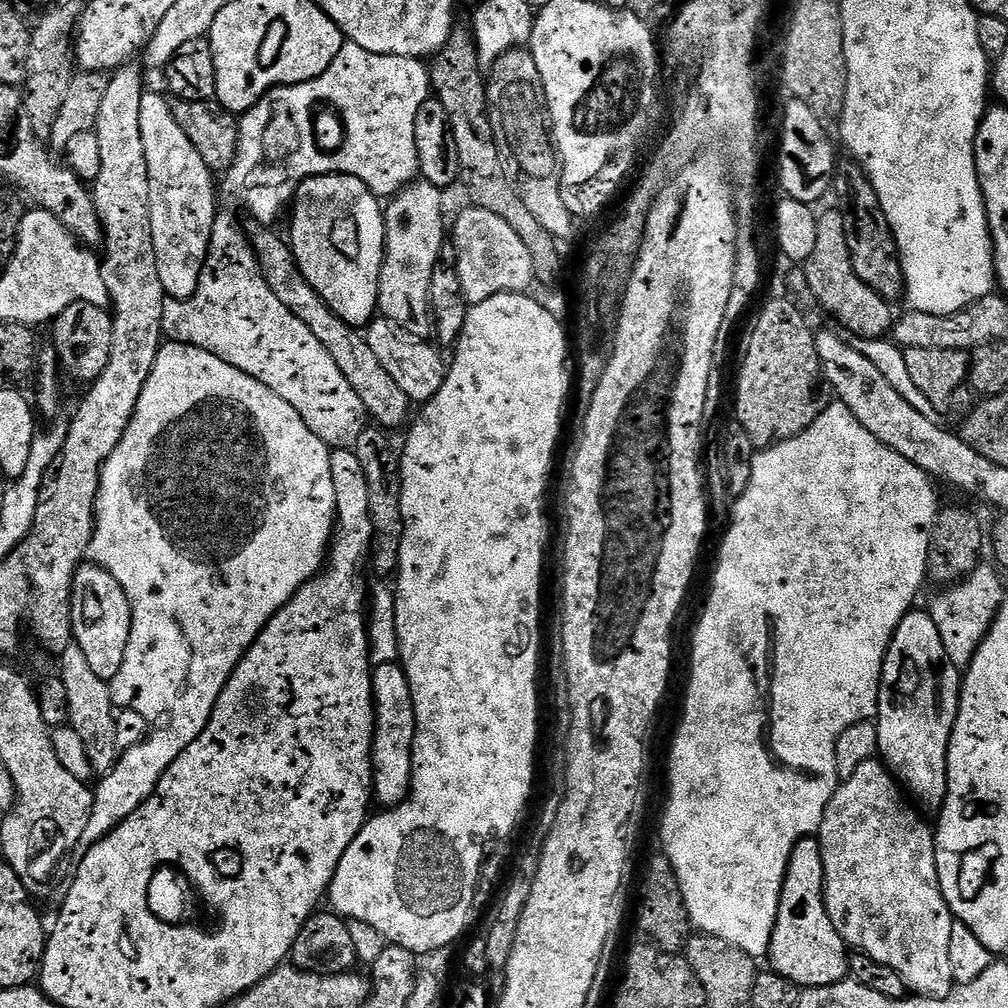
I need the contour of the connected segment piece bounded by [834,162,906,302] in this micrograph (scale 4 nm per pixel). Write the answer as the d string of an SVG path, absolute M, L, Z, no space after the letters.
M855 162L837 163L836 175L834 177L834 196L838 201L838 207L845 219L845 234L849 244L850 262L853 263L854 273L865 283L870 290L880 295L884 301L895 302L900 296L903 297L906 292L904 283L904 271L900 265L900 254L896 250L894 237L890 230L890 222L882 210L882 202L878 202L878 194L870 182L870 178L864 173L864 169Z

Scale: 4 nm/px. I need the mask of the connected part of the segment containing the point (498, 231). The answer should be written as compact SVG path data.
M467 206L457 218L450 238L454 240L454 261L467 303L477 304L499 293L527 293L535 283L530 250L510 222L475 206Z

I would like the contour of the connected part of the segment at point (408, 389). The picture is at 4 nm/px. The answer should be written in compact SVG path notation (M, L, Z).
M384 316L373 319L364 335L390 378L394 379L411 403L428 403L444 386L447 378L447 361L443 361L432 347L426 345L428 343L425 341L408 336L403 329Z

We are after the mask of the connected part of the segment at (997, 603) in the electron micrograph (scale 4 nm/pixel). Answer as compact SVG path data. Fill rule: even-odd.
M981 566L975 568L965 580L943 589L941 596L936 596L928 611L934 618L938 634L942 637L942 646L956 668L964 670L971 664L985 636L996 620L997 612L1006 599L1004 584L996 577L995 567Z

